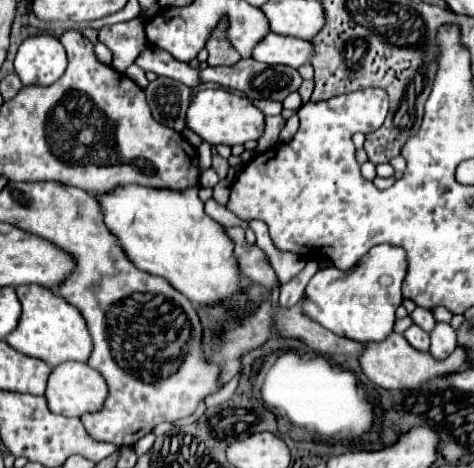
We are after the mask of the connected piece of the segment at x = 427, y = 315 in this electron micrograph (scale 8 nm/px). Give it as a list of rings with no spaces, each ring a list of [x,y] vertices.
[[[416,307],[412,313],[410,313],[410,317],[412,317],[412,323],[416,323],[420,329],[424,329],[424,331],[432,331],[432,327],[436,325],[436,321],[434,321],[434,317],[432,317],[432,311],[430,309],[422,309],[422,307]]]

